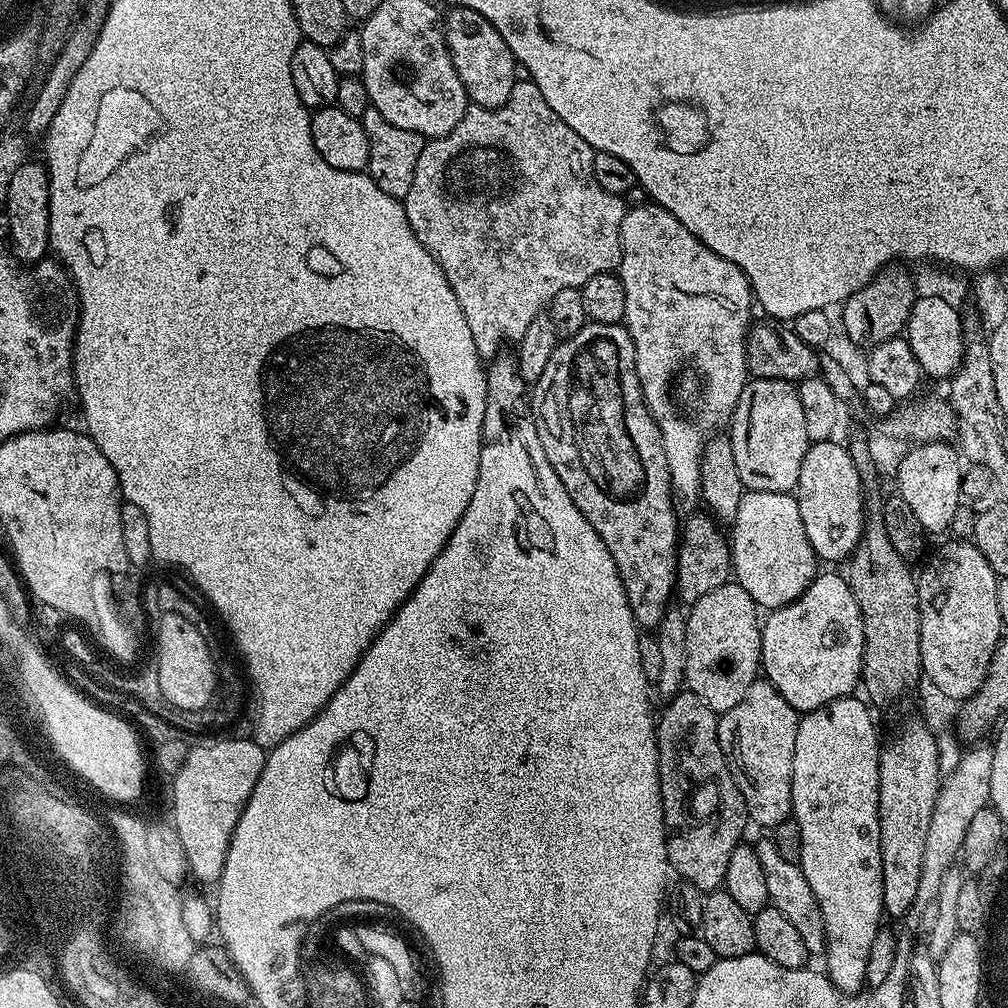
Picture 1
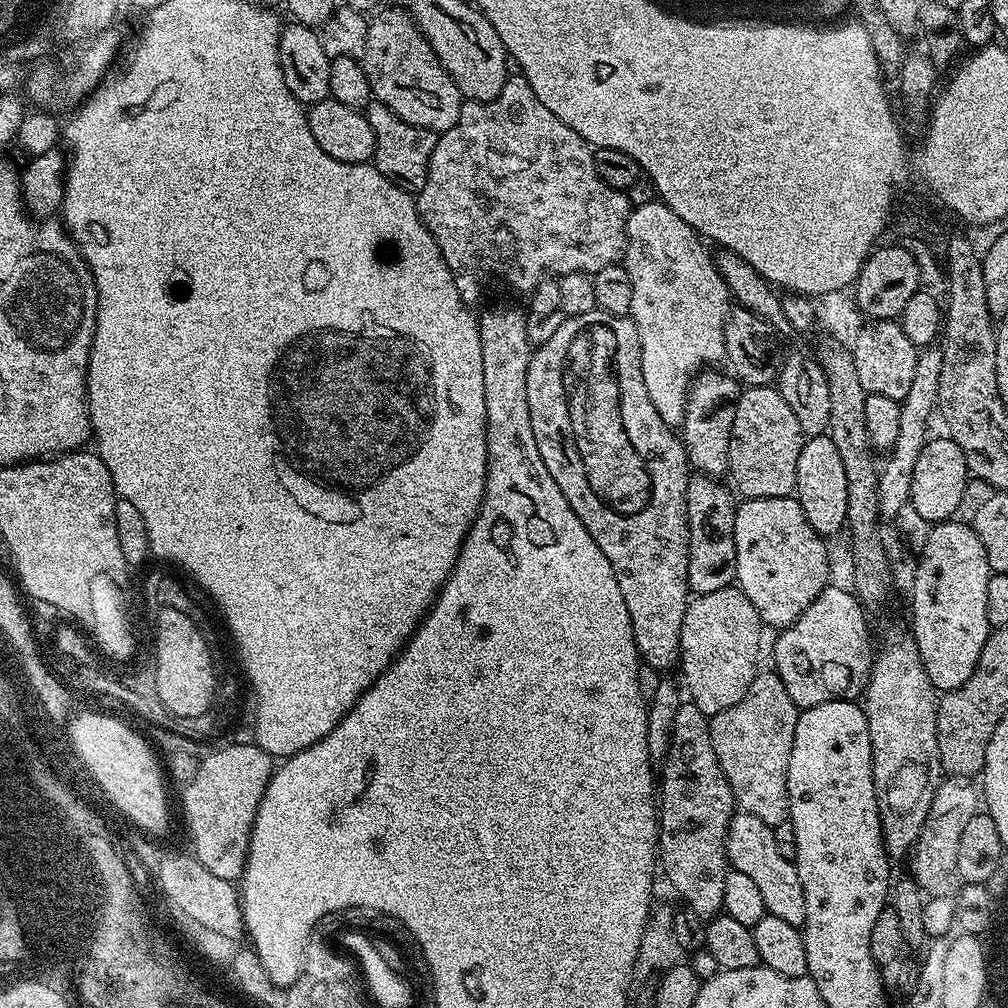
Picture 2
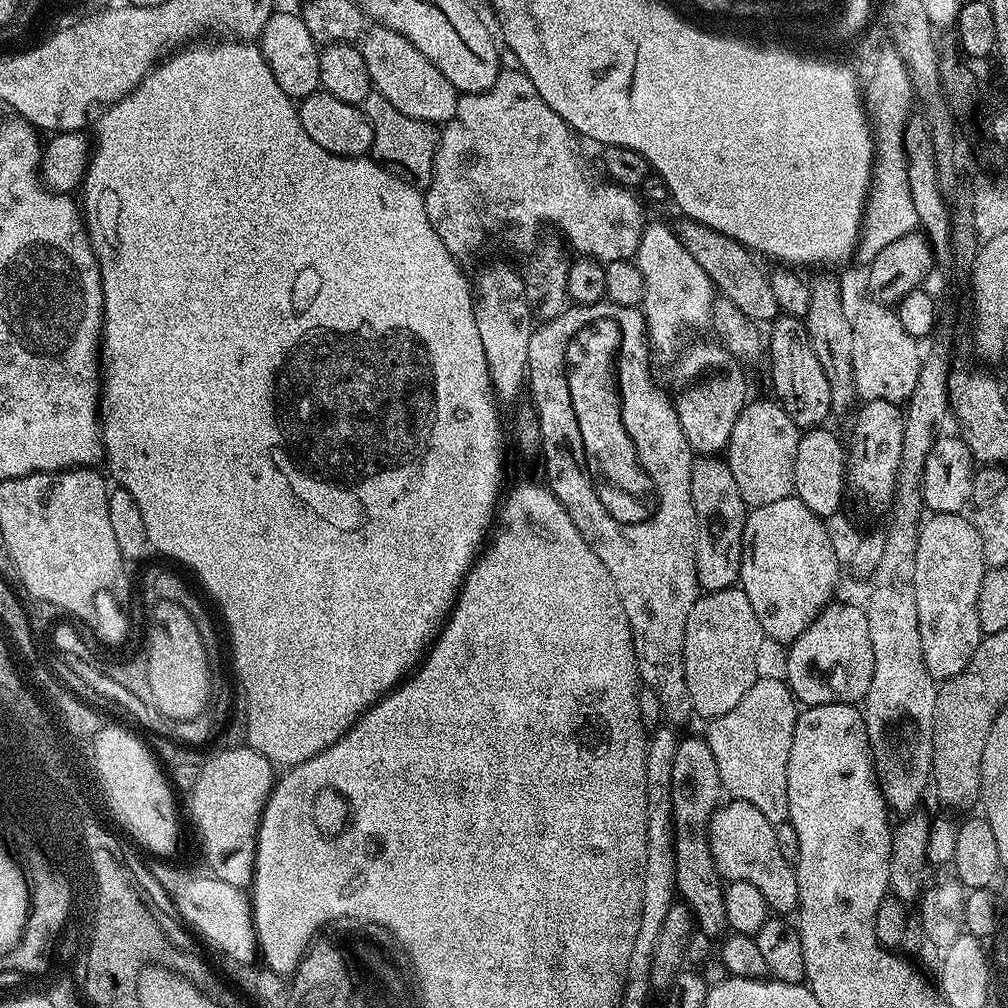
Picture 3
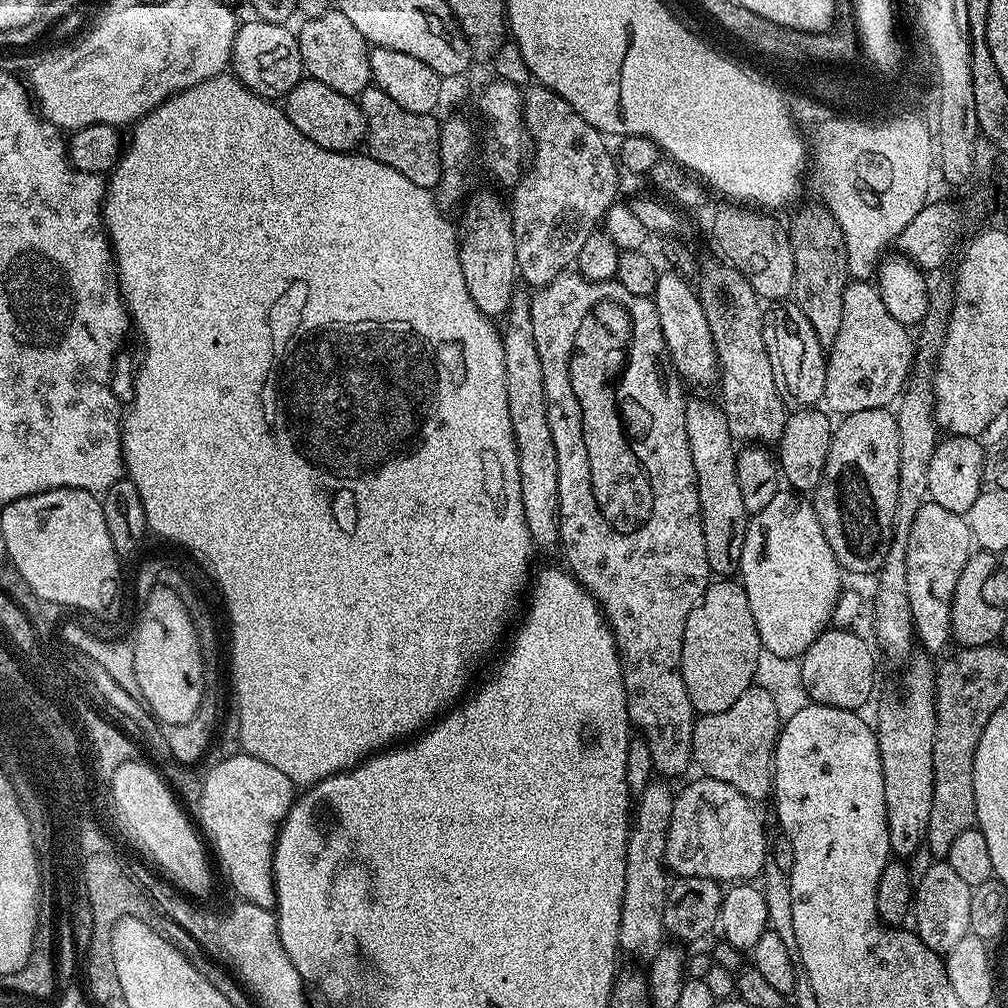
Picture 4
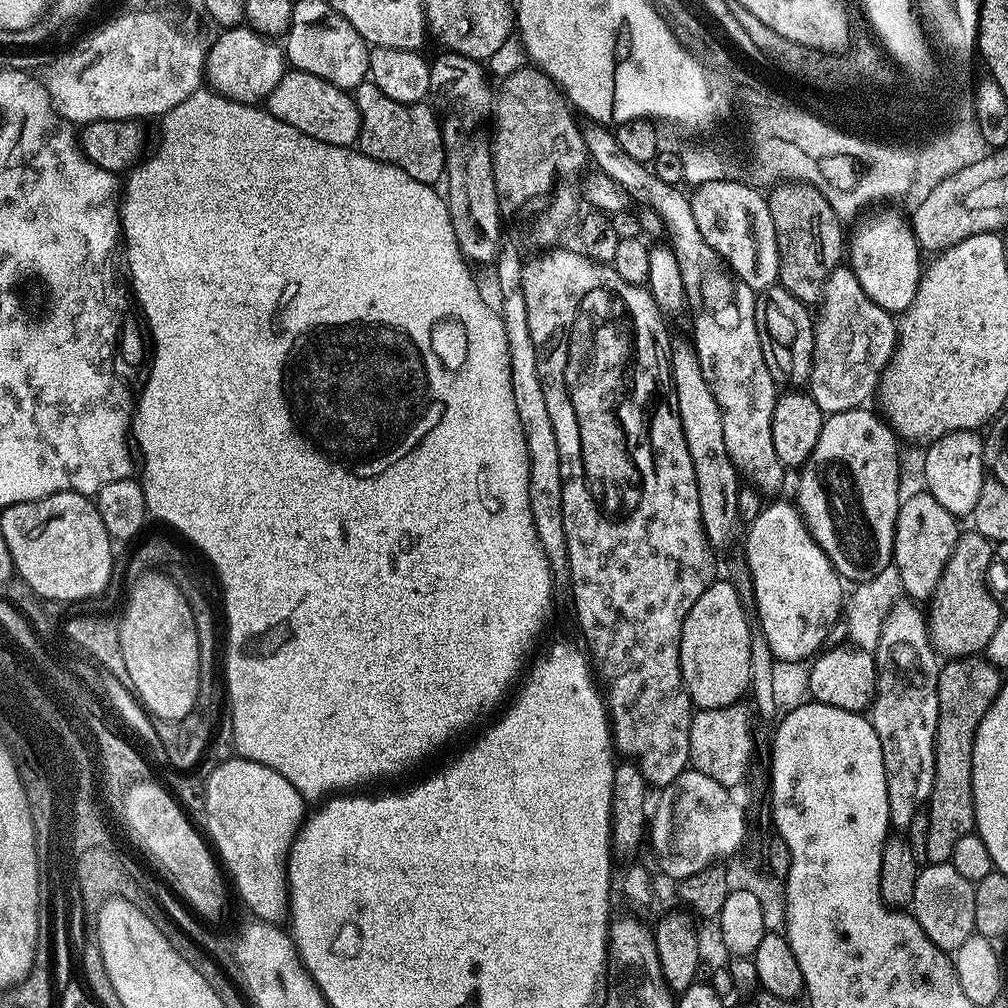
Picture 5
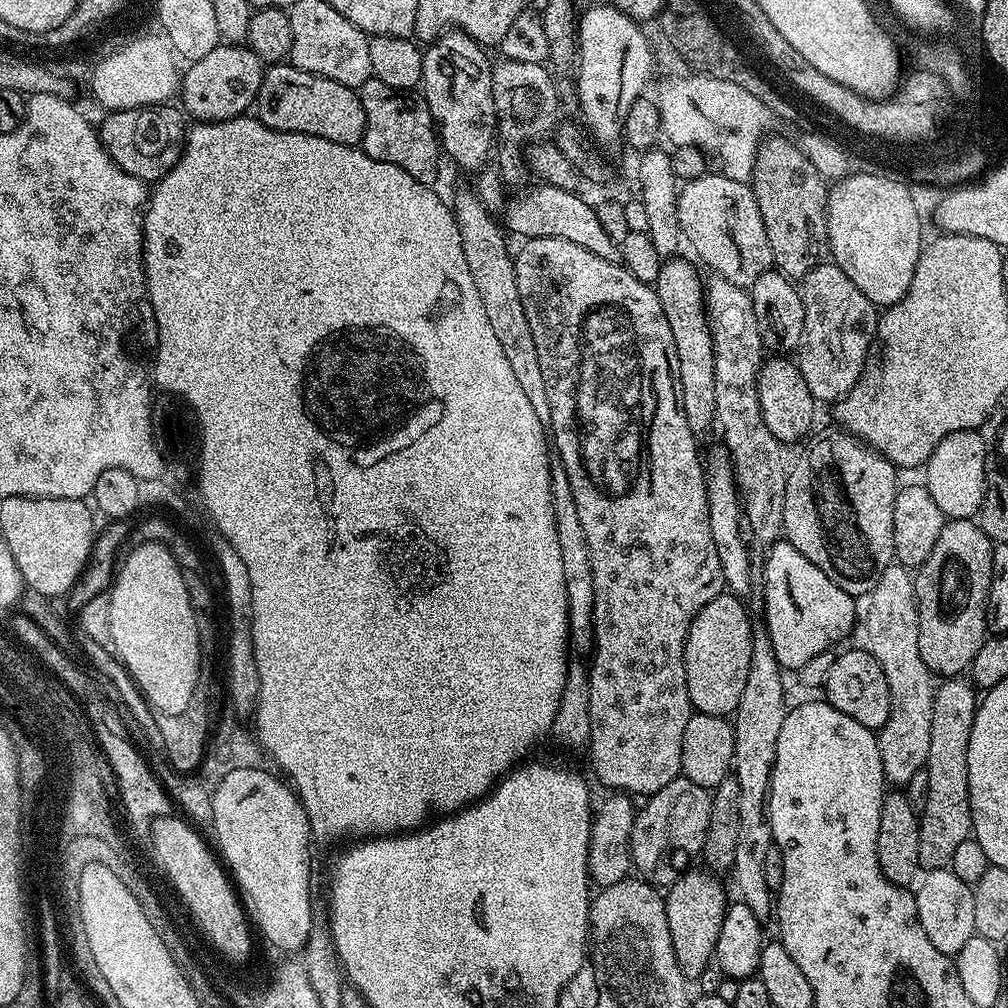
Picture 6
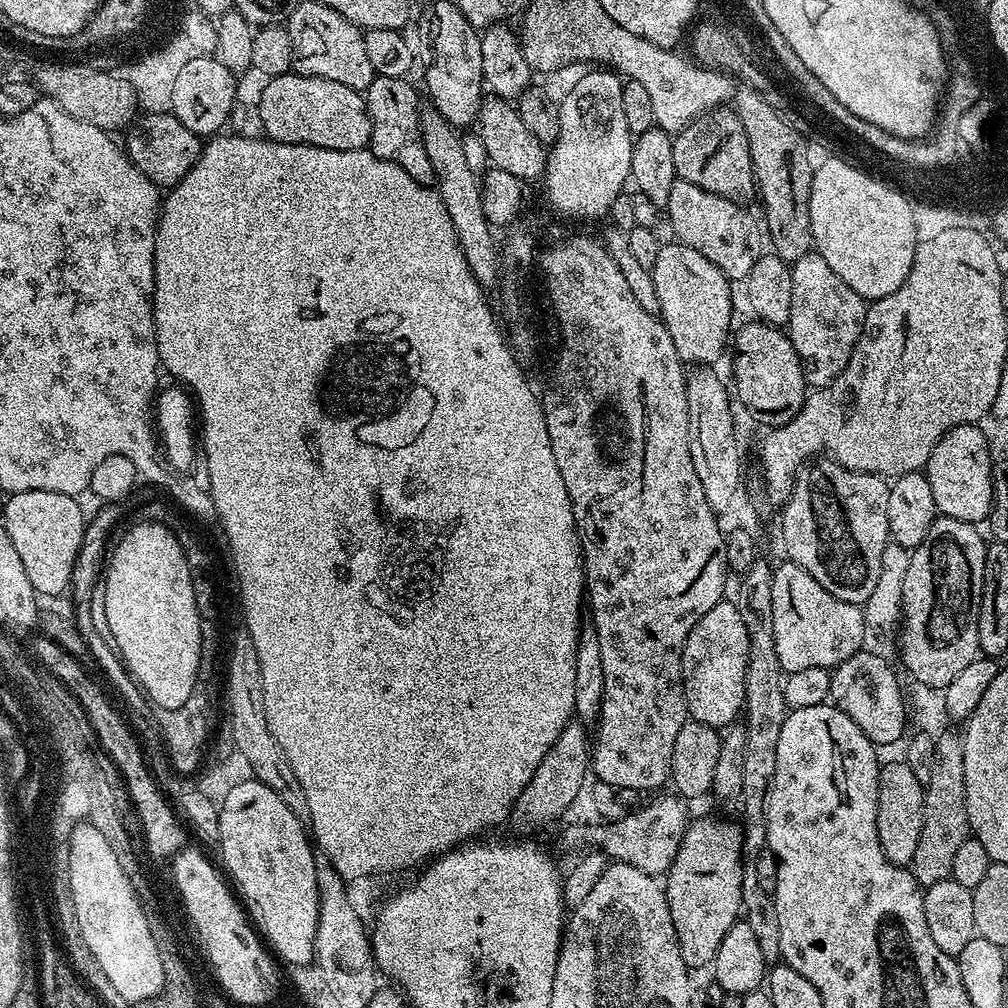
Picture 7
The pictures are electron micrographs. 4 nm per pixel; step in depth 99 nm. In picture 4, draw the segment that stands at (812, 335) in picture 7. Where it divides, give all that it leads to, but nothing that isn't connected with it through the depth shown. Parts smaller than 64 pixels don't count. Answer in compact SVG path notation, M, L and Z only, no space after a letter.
M852 280L843 285L840 293L842 316L836 337L830 342L832 349L827 349L824 365L824 399L827 411L847 414L871 408L888 408L903 392L910 373L914 368L914 340L908 337L909 329L900 324L886 310L879 292L868 280Z

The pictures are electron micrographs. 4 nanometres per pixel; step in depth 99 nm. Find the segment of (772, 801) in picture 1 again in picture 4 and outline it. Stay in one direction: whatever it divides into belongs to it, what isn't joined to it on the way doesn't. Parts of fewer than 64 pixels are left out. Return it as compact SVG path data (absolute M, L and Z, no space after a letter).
M759 686L747 688L730 706L718 714L700 716L692 726L692 758L705 777L726 782L746 799L759 802L774 792L774 757L776 740L780 736L782 719L774 699Z

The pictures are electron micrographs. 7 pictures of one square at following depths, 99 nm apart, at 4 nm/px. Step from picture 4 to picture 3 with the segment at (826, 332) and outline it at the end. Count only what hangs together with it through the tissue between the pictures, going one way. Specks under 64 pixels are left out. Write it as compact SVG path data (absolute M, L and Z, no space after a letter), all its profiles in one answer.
M824 272L810 280L806 327L810 346L822 365L822 374L826 374L826 382L830 382L833 409L850 407L856 396L852 385L852 322L849 313L844 313L844 296L840 293L838 277Z

